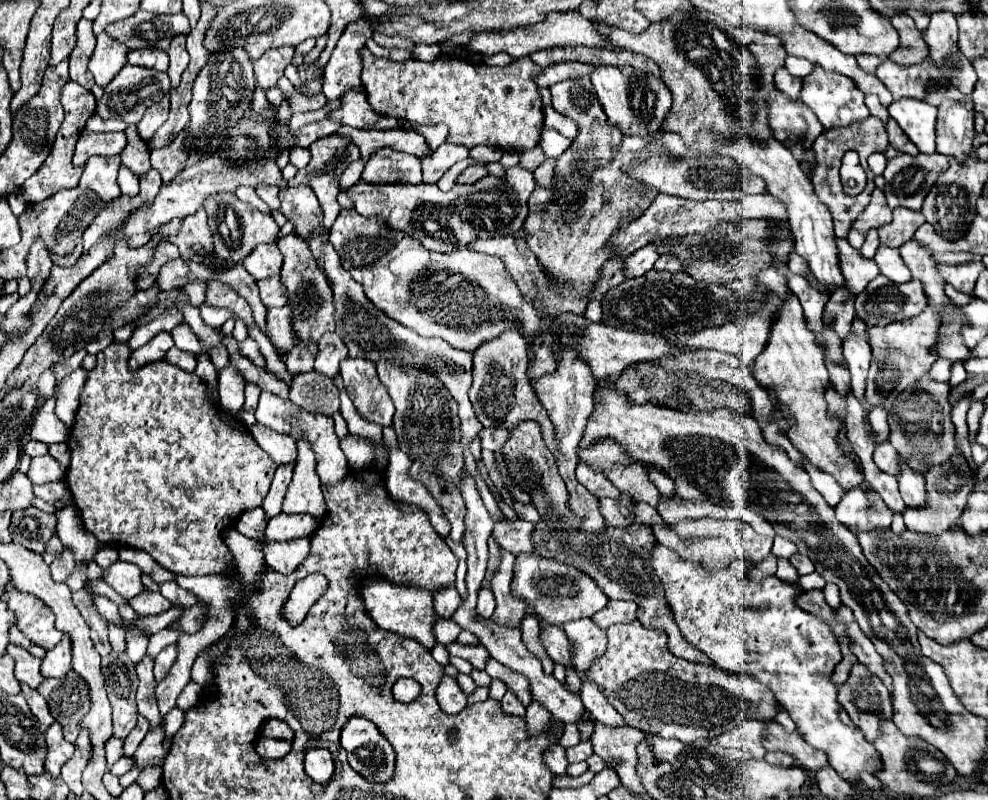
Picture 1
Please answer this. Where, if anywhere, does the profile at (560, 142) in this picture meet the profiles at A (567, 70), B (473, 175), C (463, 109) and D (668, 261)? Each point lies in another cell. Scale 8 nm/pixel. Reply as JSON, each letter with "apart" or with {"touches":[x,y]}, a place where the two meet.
{"A":"apart","B":"apart","C":{"touches":[541,135]},"D":"apart"}

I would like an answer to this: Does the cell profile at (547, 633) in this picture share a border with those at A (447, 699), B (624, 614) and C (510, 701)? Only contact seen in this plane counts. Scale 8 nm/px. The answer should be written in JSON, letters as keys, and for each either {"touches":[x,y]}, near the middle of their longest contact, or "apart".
{"A":"apart","B":"apart","C":"apart"}

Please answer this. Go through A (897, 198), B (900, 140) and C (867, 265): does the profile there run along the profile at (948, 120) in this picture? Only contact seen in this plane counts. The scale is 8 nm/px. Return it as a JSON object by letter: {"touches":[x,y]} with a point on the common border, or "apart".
{"A":{"touches":[942,154]},"B":"apart","C":"apart"}

